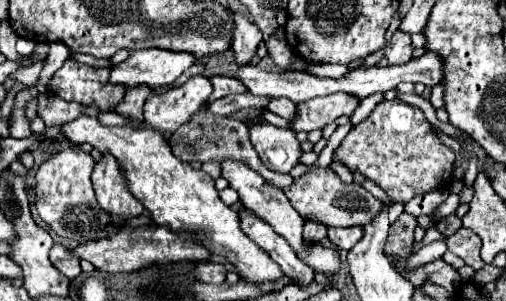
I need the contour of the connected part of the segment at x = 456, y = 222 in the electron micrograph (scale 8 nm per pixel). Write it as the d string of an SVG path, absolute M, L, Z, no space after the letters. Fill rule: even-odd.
M451 214L451 216L445 216L445 218L437 224L437 230L439 230L443 236L451 236L451 234L455 234L455 232L459 230L459 226L461 226L461 218L457 218L455 214Z

